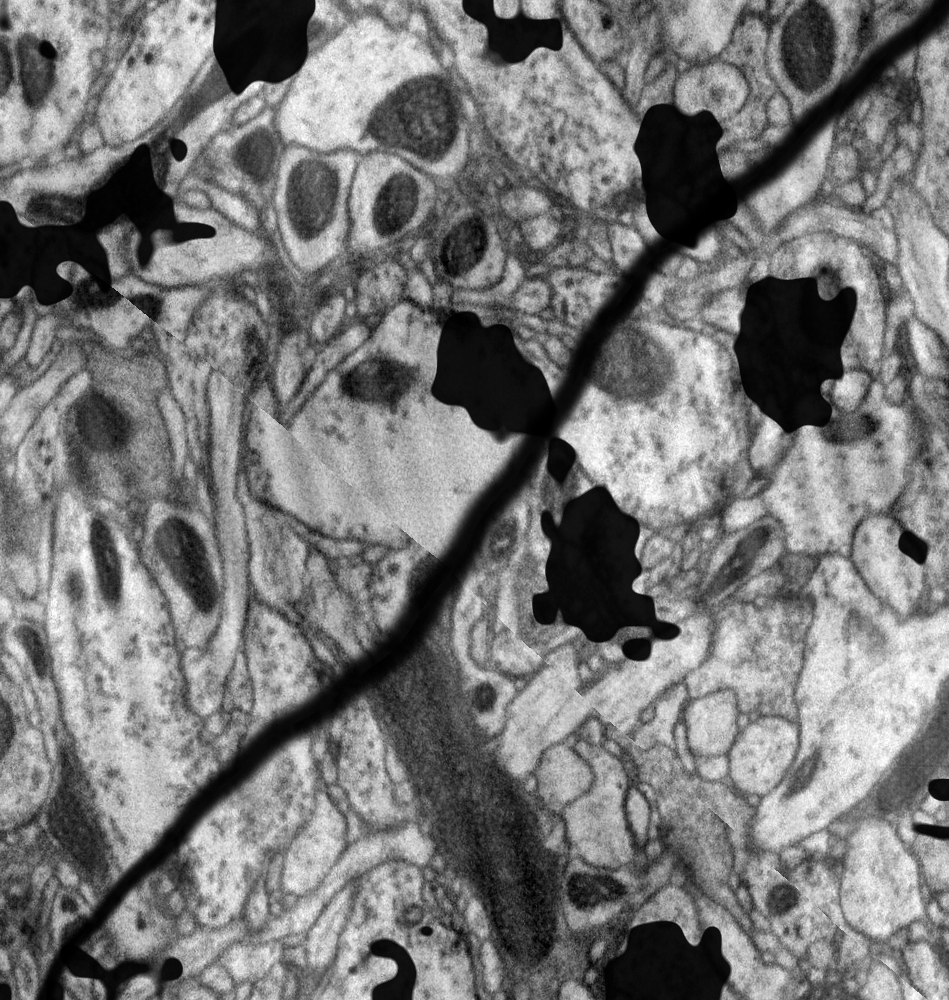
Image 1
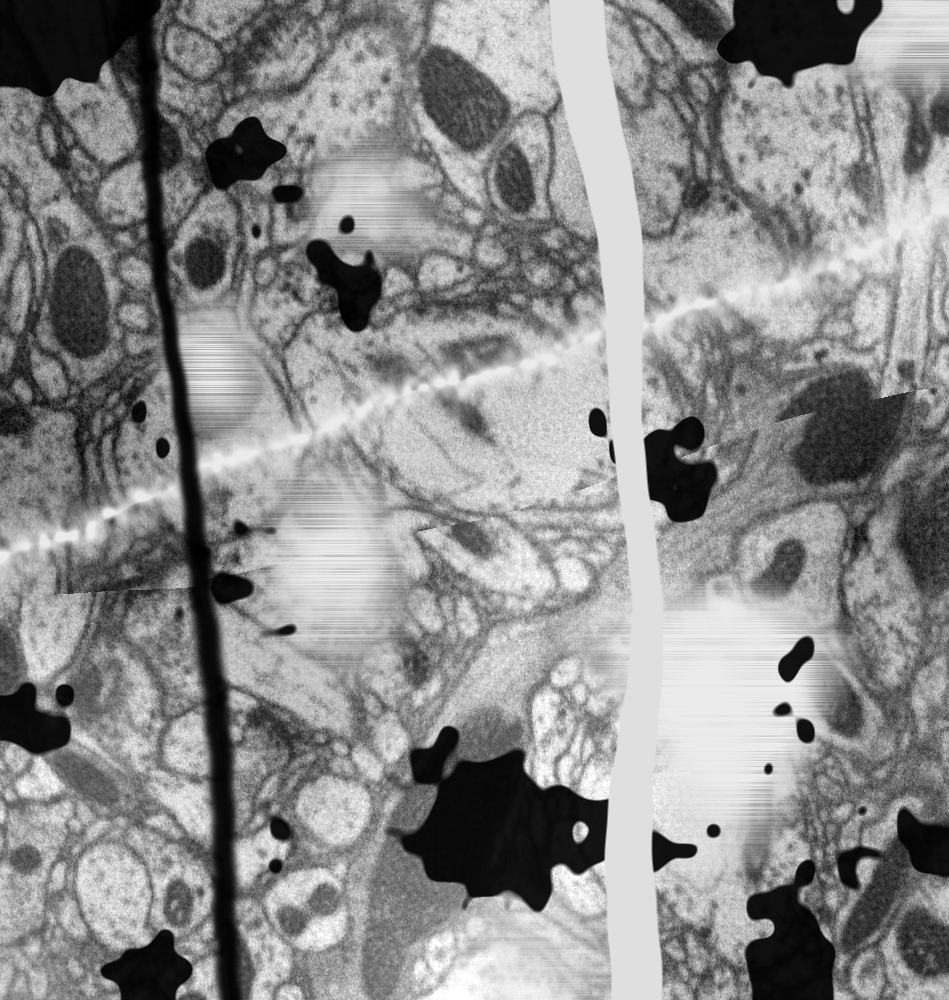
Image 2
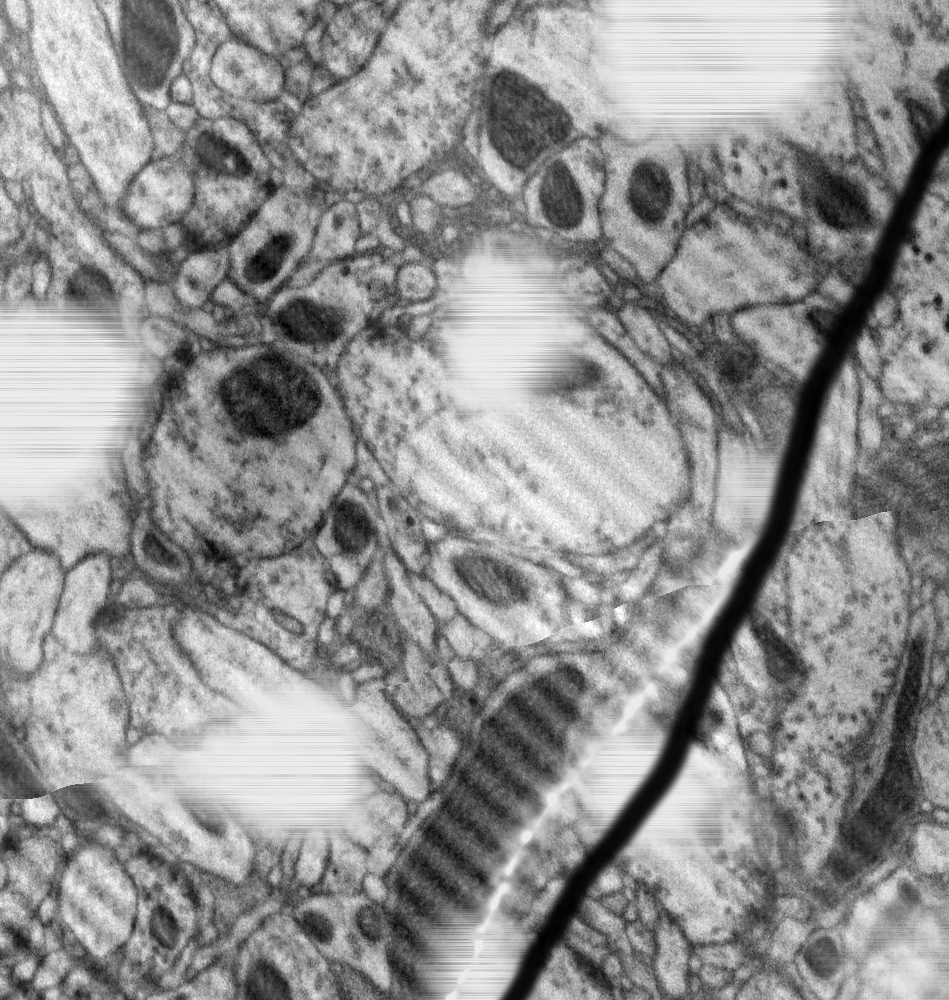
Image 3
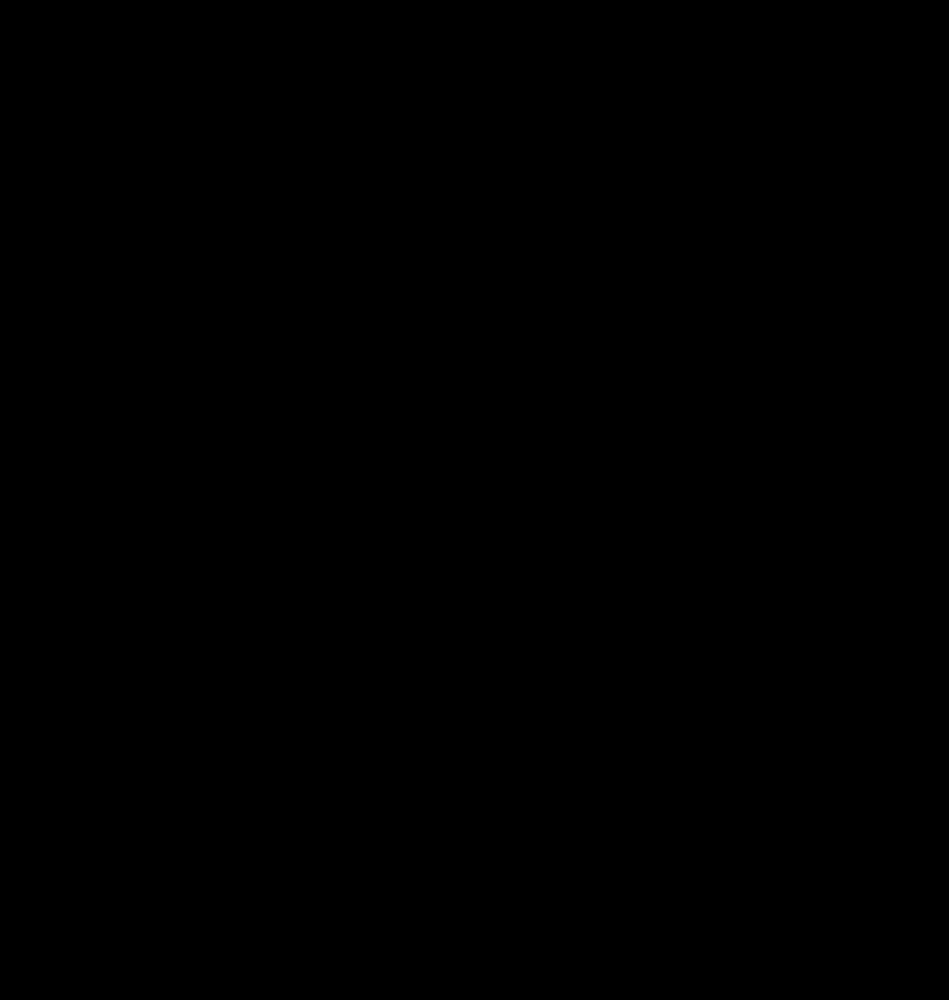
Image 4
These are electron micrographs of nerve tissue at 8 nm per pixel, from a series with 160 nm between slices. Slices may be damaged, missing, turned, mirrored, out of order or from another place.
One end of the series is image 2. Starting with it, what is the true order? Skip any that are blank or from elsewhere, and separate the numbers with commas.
2, 3, 1

